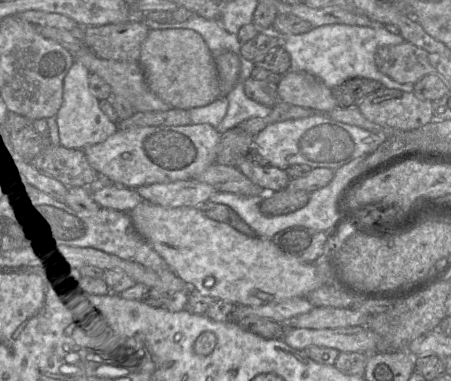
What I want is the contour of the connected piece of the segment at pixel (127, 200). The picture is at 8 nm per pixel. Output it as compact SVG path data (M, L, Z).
M112 183L93 189L90 191L93 200L106 209L128 213L144 200L135 189Z

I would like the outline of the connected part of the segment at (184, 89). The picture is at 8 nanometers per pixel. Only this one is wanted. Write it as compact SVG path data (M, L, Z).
M150 29L139 64L149 89L173 108L189 110L221 97L215 59L200 34L191 29Z

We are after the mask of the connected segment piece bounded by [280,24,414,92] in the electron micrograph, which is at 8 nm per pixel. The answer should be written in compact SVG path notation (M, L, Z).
M330 24L313 27L306 33L281 37L280 45L290 55L290 70L306 72L328 88L338 86L345 81L363 77L376 80L383 87L413 92L414 84L400 84L379 71L375 63L375 53L378 48L388 45L398 45L405 42L400 34L390 33L383 24L372 26L354 26L347 24Z

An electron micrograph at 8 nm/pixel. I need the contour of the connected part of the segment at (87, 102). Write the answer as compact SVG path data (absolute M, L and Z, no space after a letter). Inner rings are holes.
M75 62L63 81L63 102L55 118L59 128L60 146L68 149L84 149L103 142L118 130L117 123L110 121L100 110L99 100L89 88L89 75L90 72L84 65Z

